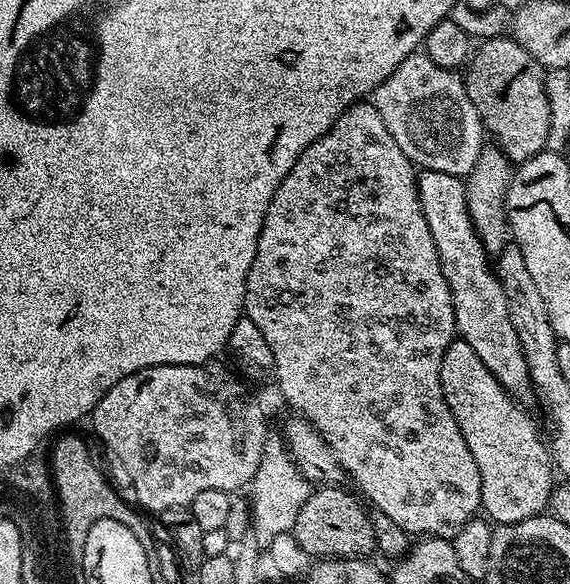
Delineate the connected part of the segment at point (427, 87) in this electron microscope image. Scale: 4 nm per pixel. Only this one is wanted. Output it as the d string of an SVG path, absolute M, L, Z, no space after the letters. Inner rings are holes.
M415 52L406 57L404 64L400 64L400 68L396 68L396 72L392 72L384 84L375 88L372 101L376 112L380 112L380 120L384 120L384 128L392 132L392 140L400 144L400 152L404 152L404 156L408 156L415 167L448 172L460 179L465 179L472 172L484 145L484 131L472 100L468 100L461 73L436 64L436 60L432 60L425 52Z

